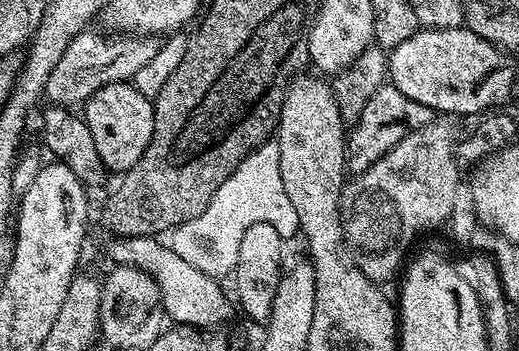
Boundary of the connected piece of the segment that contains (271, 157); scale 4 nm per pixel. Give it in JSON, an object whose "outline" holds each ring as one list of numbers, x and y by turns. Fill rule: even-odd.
{"outline":[[275,139,266,141,250,152,247,159,216,191,206,211,195,220,178,225,172,232,173,239,169,243,184,261,188,261,207,276,221,281,234,272,243,236,255,223,270,224,283,239,289,239,294,233,296,235,300,228,295,207,283,185,279,145]]}

